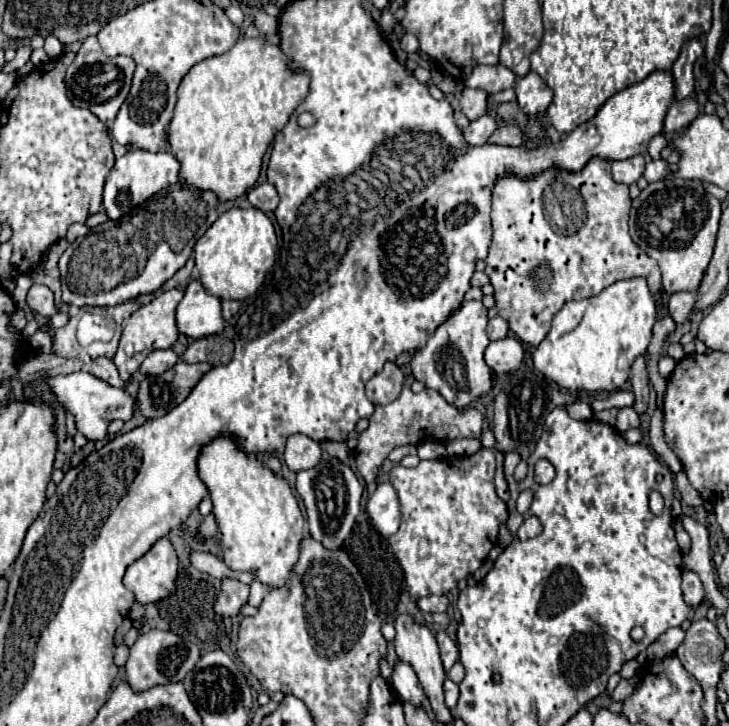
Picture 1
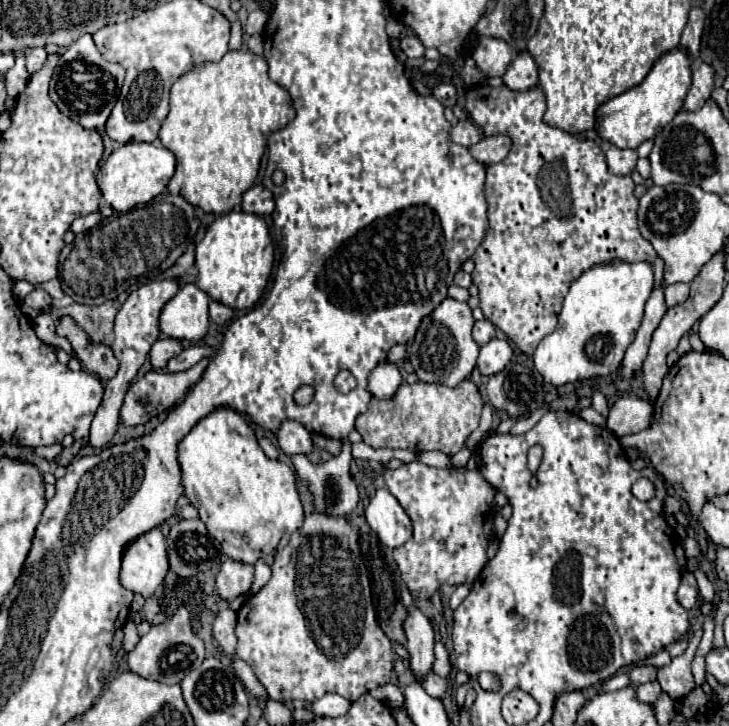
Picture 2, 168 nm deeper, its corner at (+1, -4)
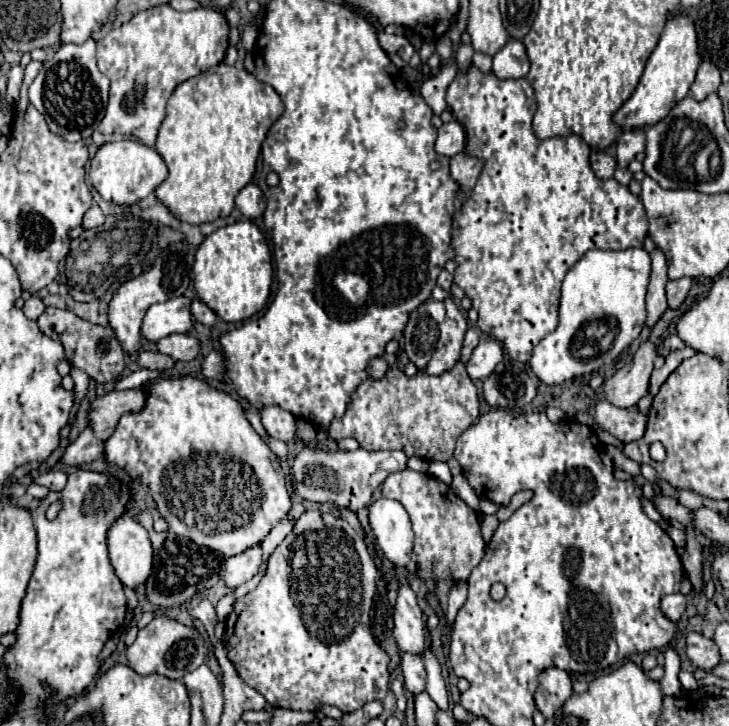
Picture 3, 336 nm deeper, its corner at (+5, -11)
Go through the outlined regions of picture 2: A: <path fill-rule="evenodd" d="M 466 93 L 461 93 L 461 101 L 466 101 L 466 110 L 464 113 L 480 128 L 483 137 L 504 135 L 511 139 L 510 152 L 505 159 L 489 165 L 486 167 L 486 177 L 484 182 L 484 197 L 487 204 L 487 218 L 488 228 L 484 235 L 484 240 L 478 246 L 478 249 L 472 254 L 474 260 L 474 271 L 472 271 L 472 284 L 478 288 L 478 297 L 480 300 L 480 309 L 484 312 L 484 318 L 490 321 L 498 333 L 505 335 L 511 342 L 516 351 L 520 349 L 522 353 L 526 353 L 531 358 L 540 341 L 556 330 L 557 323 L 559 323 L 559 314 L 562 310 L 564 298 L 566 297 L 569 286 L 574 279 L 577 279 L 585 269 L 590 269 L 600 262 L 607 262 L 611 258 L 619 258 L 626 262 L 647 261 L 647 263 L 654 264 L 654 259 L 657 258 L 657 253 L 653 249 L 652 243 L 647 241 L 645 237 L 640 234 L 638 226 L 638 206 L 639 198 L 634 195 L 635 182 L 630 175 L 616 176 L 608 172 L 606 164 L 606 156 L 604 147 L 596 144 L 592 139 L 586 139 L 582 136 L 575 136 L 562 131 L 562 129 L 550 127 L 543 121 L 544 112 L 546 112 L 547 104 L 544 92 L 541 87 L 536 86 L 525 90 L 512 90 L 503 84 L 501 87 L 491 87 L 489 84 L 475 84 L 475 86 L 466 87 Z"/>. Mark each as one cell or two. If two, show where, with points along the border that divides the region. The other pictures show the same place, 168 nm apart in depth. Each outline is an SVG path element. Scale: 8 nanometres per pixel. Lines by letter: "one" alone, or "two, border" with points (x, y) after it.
A: one

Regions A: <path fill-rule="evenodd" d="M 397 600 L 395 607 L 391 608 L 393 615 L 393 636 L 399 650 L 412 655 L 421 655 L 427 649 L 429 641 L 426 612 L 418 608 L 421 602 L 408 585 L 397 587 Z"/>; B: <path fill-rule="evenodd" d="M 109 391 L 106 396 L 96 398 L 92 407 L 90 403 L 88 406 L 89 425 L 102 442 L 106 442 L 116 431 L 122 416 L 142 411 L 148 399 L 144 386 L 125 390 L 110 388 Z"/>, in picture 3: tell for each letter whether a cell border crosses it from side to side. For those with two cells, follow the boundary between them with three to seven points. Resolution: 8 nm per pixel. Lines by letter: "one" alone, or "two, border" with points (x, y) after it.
A: one
B: one

